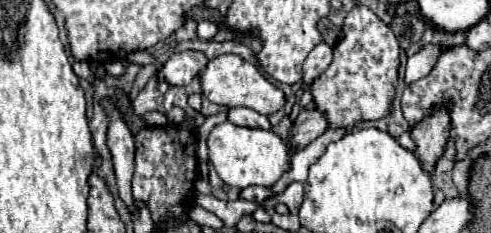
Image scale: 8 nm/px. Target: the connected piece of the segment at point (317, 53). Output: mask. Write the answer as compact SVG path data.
M325 42L317 44L309 52L309 56L307 56L305 64L303 64L303 84L309 84L317 76L321 76L327 70L327 66L331 64L331 58L333 58L333 48L327 46Z

